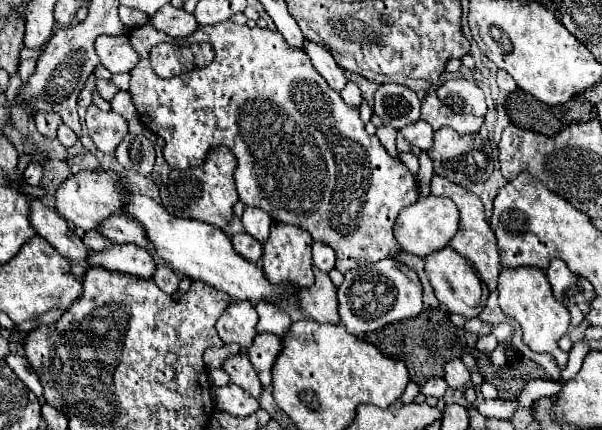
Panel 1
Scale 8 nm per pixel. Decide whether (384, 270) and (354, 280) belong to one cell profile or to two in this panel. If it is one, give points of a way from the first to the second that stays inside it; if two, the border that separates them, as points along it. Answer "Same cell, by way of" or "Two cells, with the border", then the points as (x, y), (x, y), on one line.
Same cell, by way of (369, 274)

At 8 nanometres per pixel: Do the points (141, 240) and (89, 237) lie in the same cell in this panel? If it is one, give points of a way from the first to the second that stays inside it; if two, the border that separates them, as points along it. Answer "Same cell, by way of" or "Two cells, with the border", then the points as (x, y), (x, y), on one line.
Two cells, with the border (97, 230), (100, 231), (100, 234), (103, 234), (105, 235), (105, 237), (108, 237), (112, 242)

